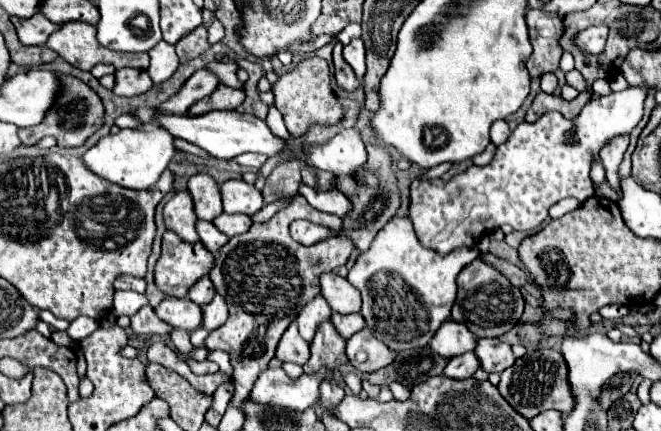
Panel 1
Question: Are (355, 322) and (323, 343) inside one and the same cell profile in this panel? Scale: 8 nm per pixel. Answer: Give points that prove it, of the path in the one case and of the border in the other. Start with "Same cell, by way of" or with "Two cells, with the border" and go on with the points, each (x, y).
Two cells, with the border (329, 320), (332, 322), (332, 325), (334, 325), (334, 327), (336, 328), (336, 331), (340, 334), (340, 337), (343, 337), (347, 340)

